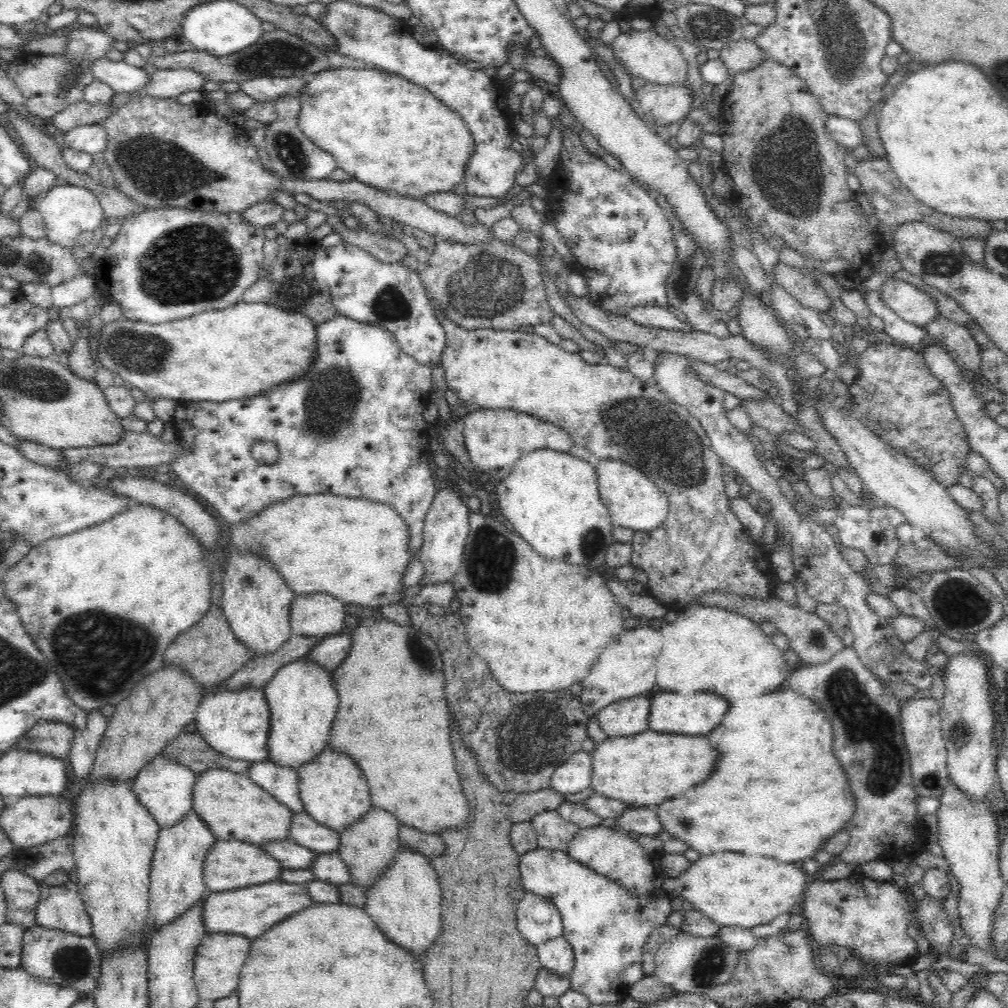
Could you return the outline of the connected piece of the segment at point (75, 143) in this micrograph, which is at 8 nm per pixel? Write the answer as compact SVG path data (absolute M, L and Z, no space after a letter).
M101 123L80 125L64 134L64 149L96 154L106 146L106 129Z

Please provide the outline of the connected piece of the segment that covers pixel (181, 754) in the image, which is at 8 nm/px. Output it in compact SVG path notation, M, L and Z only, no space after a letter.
M182 731L162 748L160 755L186 766L197 775L214 768L222 768L232 773L244 773L251 766L248 762L218 754L196 732Z

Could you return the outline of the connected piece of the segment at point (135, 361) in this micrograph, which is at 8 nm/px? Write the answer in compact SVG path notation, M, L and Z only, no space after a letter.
M241 301L216 312L198 312L186 320L162 324L118 318L114 322L104 322L100 330L93 332L91 340L93 351L96 352L96 364L110 371L113 376L120 375L126 384L145 394L142 402L135 403L132 415L148 422L148 410L152 408L154 398L179 402L226 402L258 396L280 382L302 376L315 360L316 327L305 314L292 314L267 303Z

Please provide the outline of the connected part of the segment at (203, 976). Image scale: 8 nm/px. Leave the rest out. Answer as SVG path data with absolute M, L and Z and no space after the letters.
M208 933L196 948L193 962L193 981L200 998L218 1000L237 991L241 968L250 950L251 939L228 933Z

